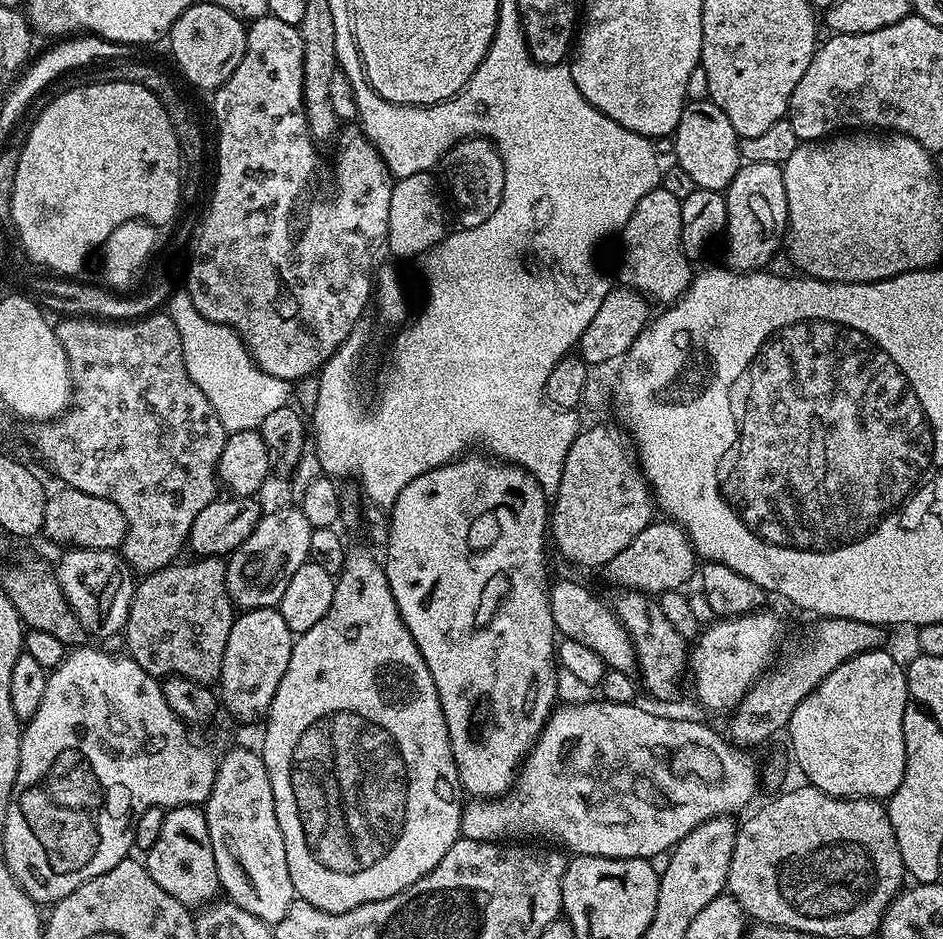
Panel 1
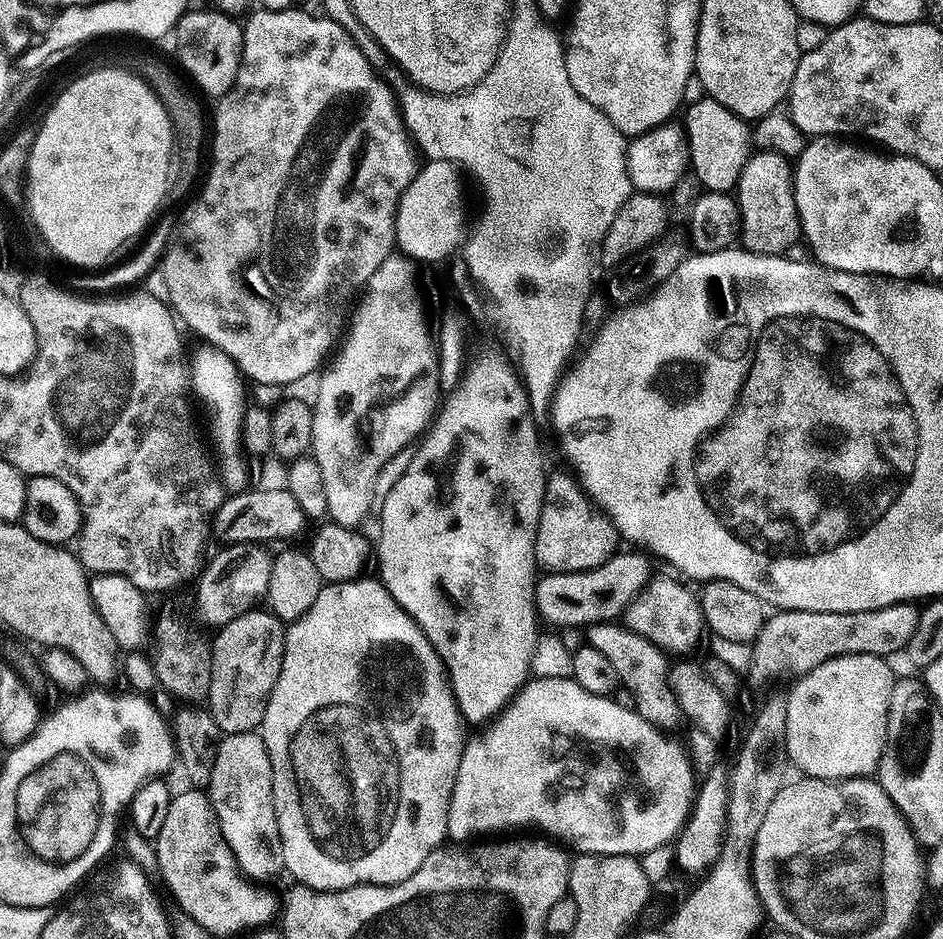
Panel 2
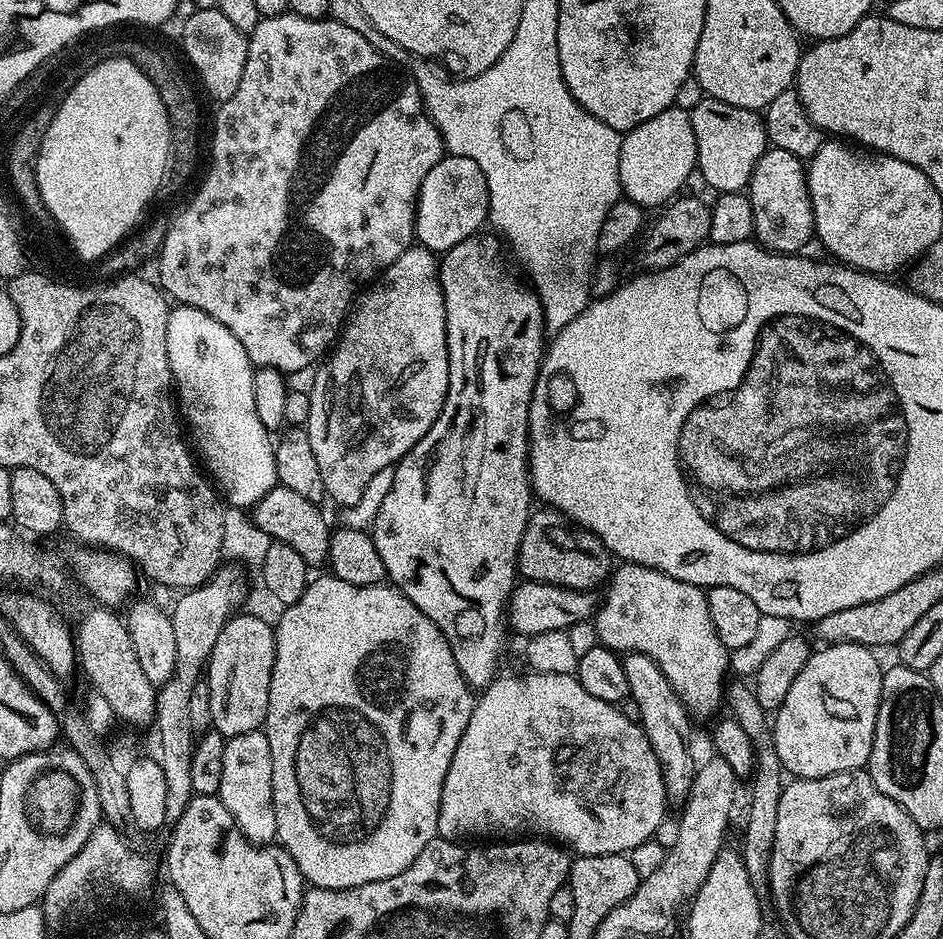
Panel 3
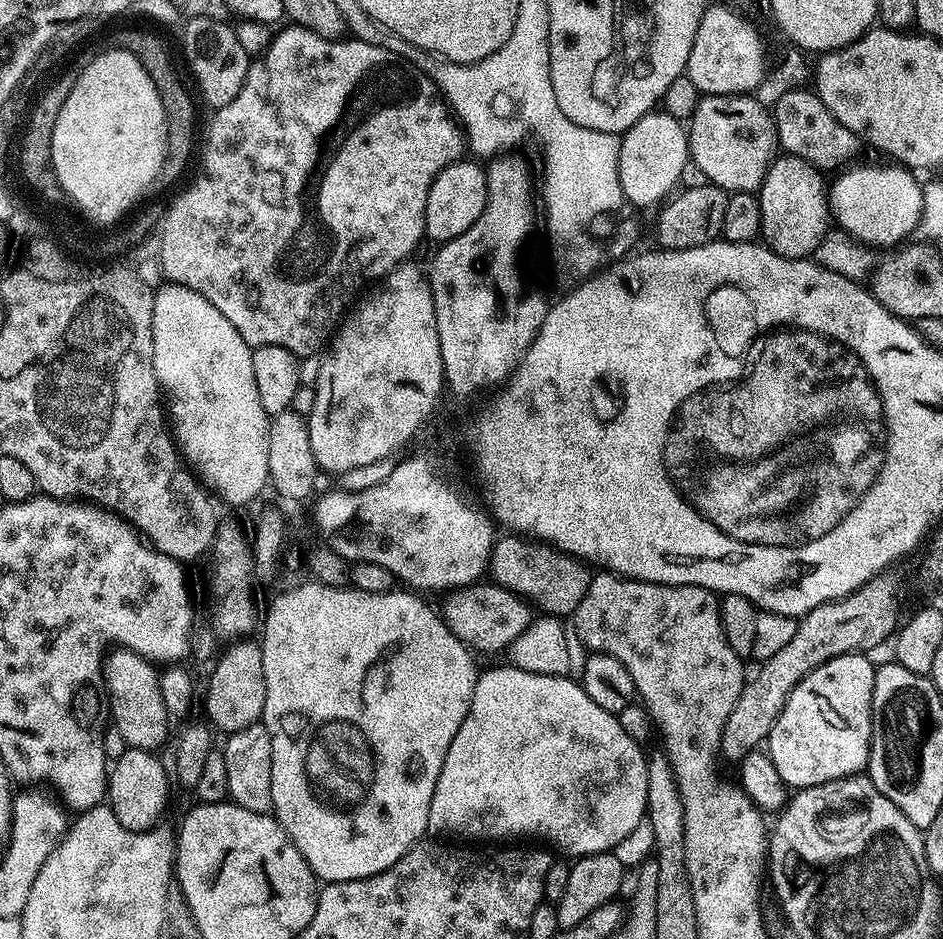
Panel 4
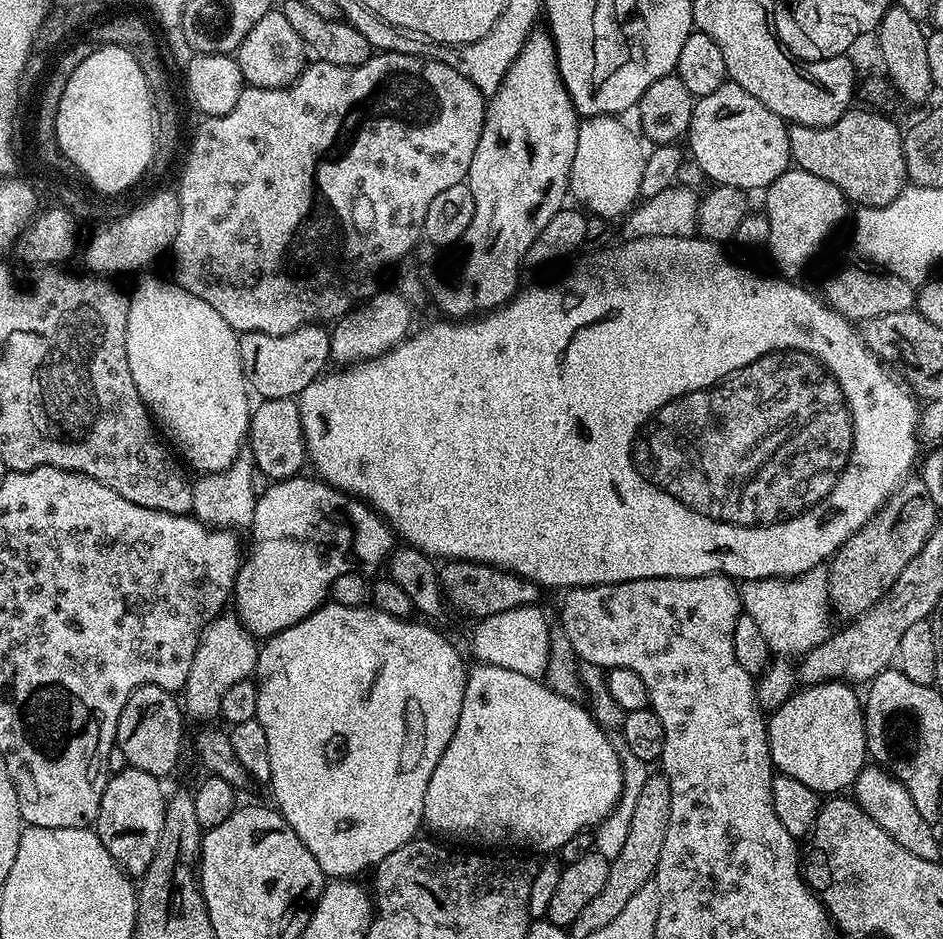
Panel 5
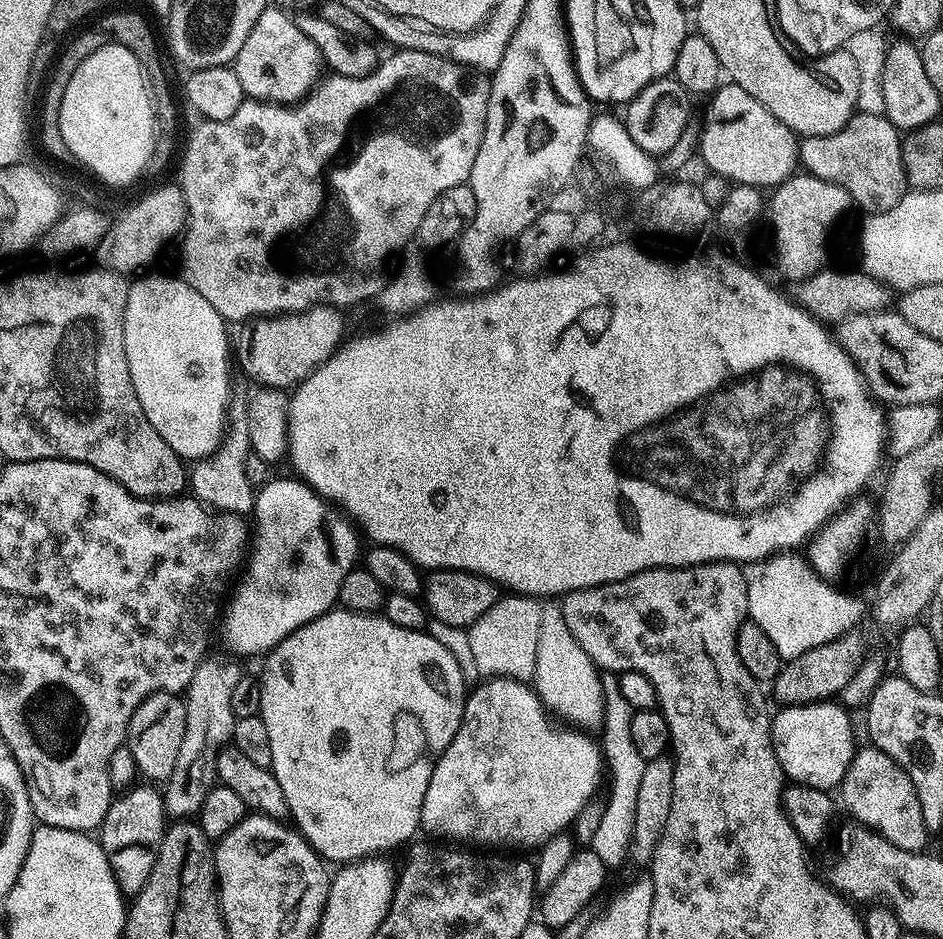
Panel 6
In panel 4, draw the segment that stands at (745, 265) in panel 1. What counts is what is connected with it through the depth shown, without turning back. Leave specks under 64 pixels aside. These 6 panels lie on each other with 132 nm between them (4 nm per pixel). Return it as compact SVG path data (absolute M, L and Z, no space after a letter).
M777 155L768 167L766 178L758 189L760 205L762 206L760 236L767 248L771 252L776 252L780 256L785 256L791 260L802 260L811 257L822 242L822 238L830 231L829 191L830 188L826 183L825 173L821 172L819 168L815 168L813 164L797 156Z

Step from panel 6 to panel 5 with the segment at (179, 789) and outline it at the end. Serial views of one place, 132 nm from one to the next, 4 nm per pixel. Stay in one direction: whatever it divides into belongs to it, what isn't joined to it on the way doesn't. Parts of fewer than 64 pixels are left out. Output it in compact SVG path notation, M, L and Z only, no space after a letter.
M221 614L208 621L200 635L198 650L194 650L194 662L190 662L190 678L186 678L182 689L187 715L215 717L222 706L222 694L255 673L259 653L257 637L239 615Z

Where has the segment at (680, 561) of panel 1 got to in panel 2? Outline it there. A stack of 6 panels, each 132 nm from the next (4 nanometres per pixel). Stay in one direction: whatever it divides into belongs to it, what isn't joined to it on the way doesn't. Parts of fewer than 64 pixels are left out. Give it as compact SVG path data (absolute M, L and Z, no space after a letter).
M632 550L636 552L617 551L616 555L611 556L602 566L594 566L590 570L581 572L548 572L541 575L536 584L536 606L540 618L545 625L553 624L556 630L566 627L587 629L590 624L606 624L616 622L623 617L624 612L634 602L638 593L647 587L650 580L653 579L652 564L643 556L643 551Z

